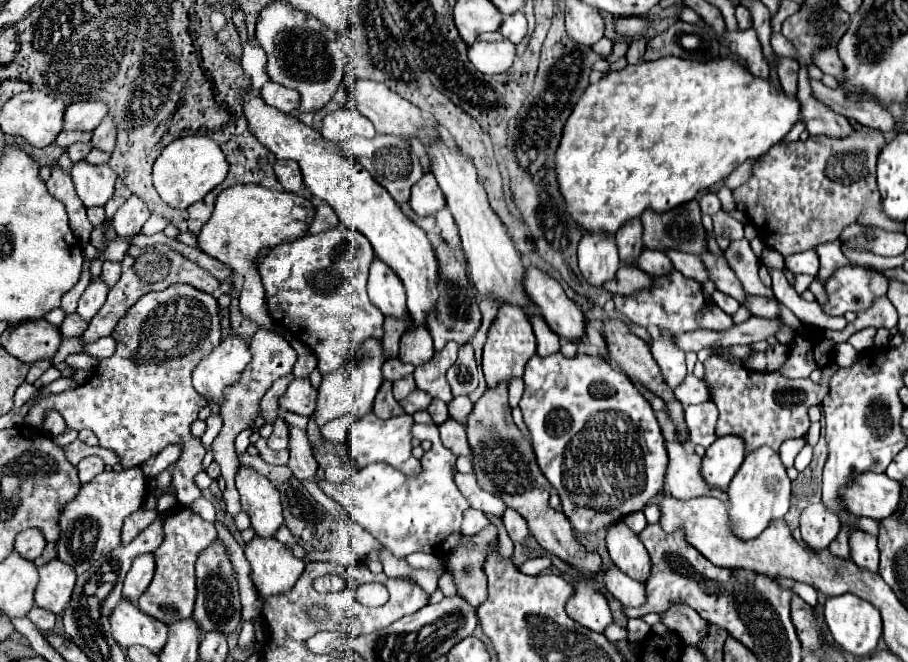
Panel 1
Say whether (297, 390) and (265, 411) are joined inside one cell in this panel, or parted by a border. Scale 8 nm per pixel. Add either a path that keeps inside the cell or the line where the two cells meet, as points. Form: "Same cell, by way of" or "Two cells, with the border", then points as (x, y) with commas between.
Two cells, with the border (280, 412), (278, 407), (278, 399), (286, 392), (288, 385), (295, 379)

